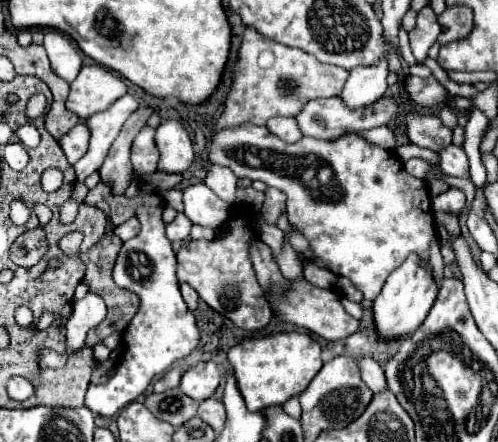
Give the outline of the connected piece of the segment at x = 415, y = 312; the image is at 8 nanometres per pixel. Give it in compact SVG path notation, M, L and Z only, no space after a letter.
M410 256L404 262L404 266L396 268L388 276L382 292L378 294L378 298L372 304L374 328L376 328L376 334L378 334L380 340L402 340L402 338L408 338L422 324L422 320L426 318L428 310L432 308L432 304L436 300L438 286L432 280L430 270L418 266L416 260L418 260L416 256Z

